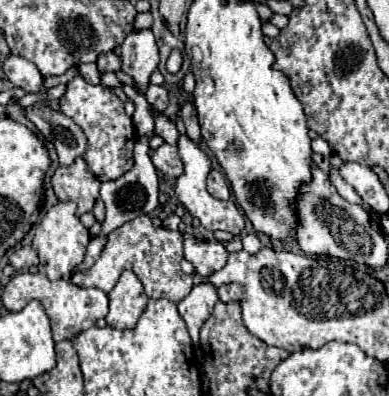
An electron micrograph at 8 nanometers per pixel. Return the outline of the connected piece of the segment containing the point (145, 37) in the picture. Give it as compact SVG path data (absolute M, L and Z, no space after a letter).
M151 30L131 32L121 44L121 70L135 82L135 90L145 94L151 74L157 70L159 52Z

